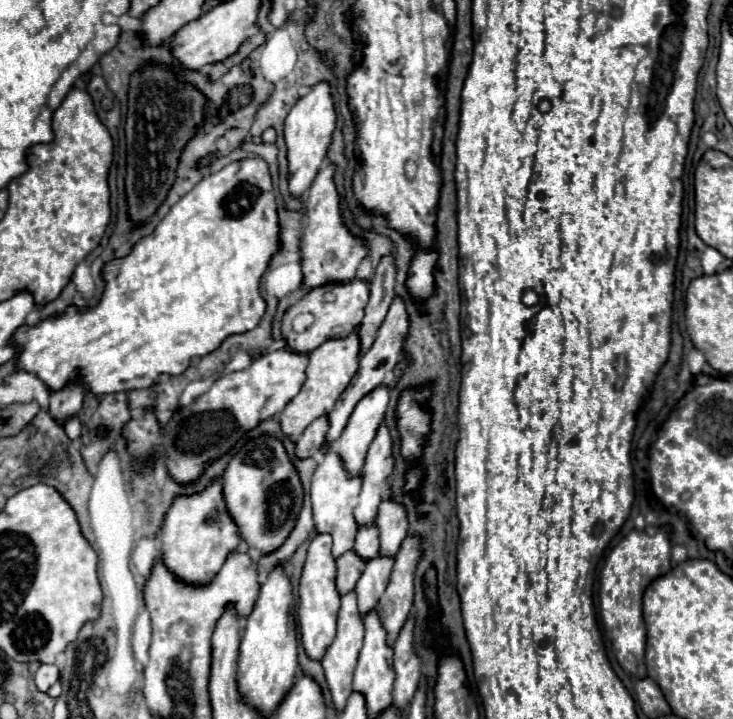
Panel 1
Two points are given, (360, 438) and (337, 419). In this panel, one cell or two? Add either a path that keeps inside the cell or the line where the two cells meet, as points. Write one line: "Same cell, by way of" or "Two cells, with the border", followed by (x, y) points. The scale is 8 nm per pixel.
Two cells, with the border (330, 447), (342, 435), (358, 402), (376, 388), (387, 384)

